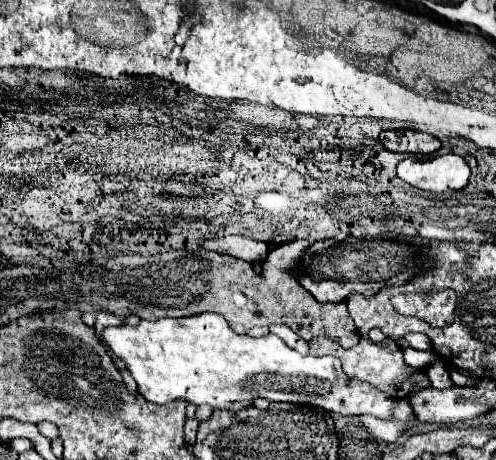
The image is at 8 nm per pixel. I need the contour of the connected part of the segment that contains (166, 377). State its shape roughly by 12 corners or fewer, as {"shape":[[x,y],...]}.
{"shape":[[219,314],[103,328],[139,394],[231,412],[257,398],[391,420],[335,356]]}

